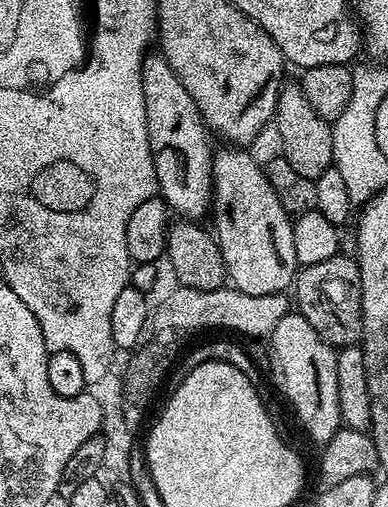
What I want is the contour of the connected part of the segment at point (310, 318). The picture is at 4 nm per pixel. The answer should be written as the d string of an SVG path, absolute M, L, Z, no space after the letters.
M338 254L327 258L327 262L304 265L295 281L296 311L318 334L332 344L334 349L354 347L363 336L363 290L356 259L352 255Z

